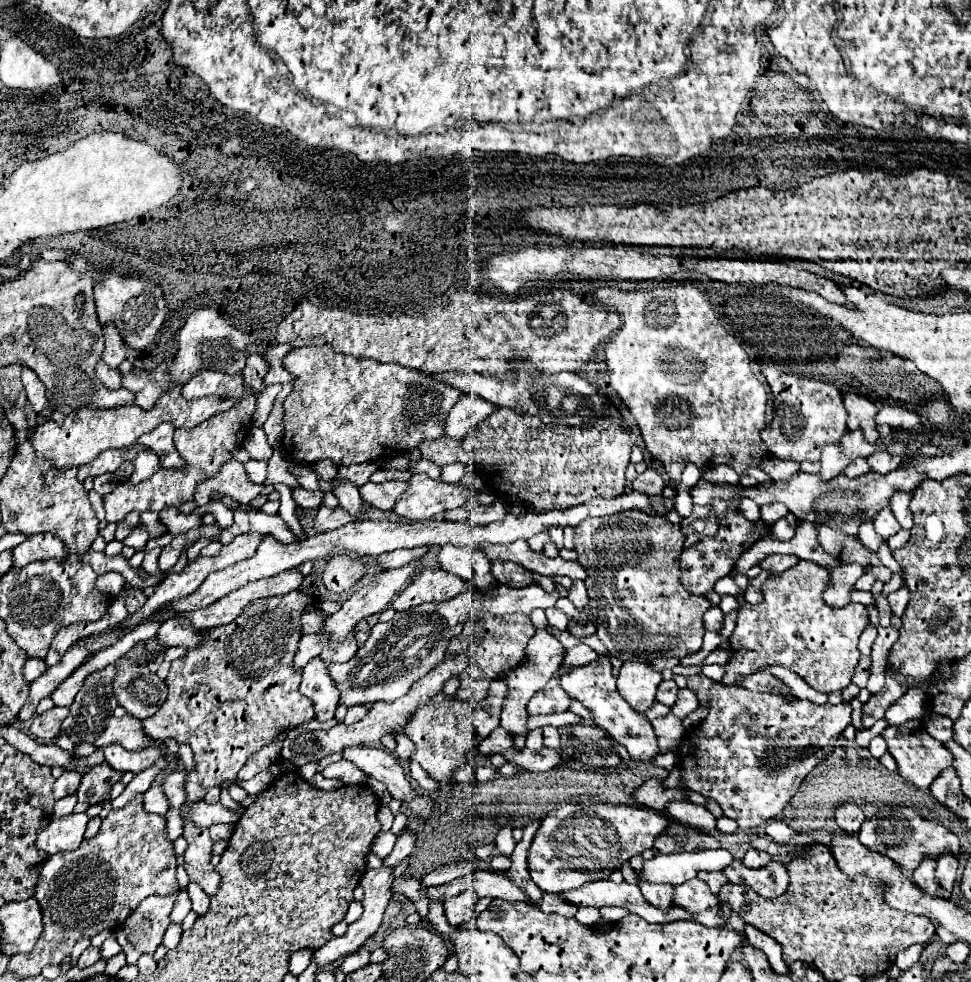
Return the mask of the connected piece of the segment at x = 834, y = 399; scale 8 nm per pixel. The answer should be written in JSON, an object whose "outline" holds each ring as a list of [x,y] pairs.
{"outline":[[[762,367],[774,393],[774,419],[764,427],[762,441],[768,451],[778,459],[792,461],[820,461],[822,447],[828,443],[838,443],[846,431],[846,409],[842,403],[842,393],[828,381],[814,377],[798,377],[784,373],[778,367]]]}

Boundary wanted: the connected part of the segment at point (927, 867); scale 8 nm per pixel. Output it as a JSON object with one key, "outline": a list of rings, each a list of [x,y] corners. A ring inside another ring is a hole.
{"outline":[[[924,859],[918,869],[914,869],[914,883],[928,895],[934,895],[940,889],[940,883],[934,875],[936,861],[934,859]]]}

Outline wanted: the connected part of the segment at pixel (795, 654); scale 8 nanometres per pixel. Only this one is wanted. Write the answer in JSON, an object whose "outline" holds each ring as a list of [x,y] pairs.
{"outline":[[[800,561],[796,567],[780,573],[780,575],[770,575],[762,583],[762,595],[764,601],[758,605],[744,603],[738,611],[738,621],[736,629],[730,637],[730,659],[724,665],[726,673],[722,677],[722,685],[738,685],[740,679],[770,667],[770,665],[782,665],[786,669],[792,669],[796,675],[800,675],[812,689],[822,691],[822,693],[832,693],[832,691],[842,691],[850,685],[854,667],[858,665],[860,651],[858,651],[858,639],[862,631],[870,625],[868,611],[862,605],[846,605],[846,607],[828,607],[822,599],[822,591],[830,585],[830,571],[810,563],[810,561]]]}

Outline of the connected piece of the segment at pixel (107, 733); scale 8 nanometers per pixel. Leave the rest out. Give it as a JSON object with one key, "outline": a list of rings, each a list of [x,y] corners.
{"outline":[[[124,715],[120,719],[112,717],[108,727],[96,737],[94,747],[106,747],[110,743],[120,743],[126,749],[140,749],[140,747],[162,747],[162,743],[152,743],[152,739],[144,739],[140,731],[140,721],[132,719],[132,715]]]}

